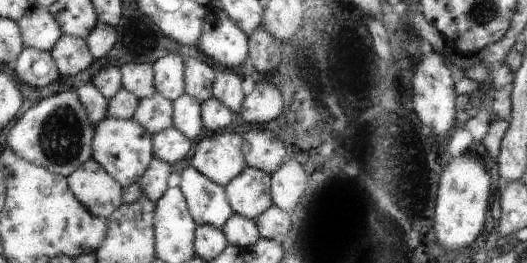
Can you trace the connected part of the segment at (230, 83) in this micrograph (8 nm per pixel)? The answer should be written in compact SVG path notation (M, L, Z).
M220 68L215 74L213 97L220 104L224 104L232 114L240 113L242 110L245 96L242 93L241 80L242 76L238 76L233 70Z

